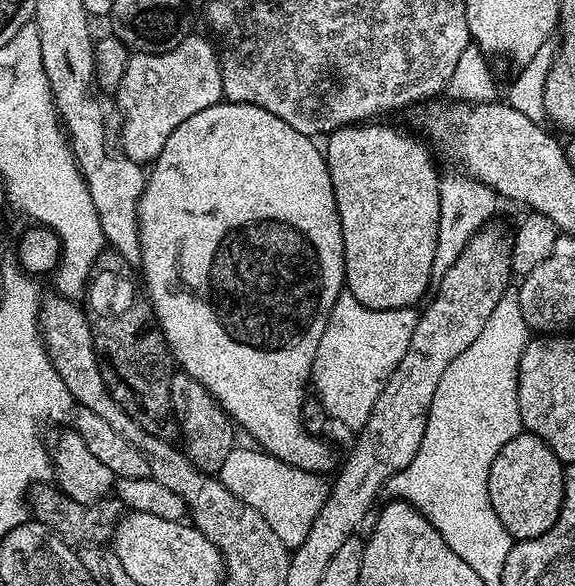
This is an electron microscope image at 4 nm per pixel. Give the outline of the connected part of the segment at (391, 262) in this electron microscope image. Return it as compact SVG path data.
M354 123L334 128L328 134L326 141L329 142L323 145L345 244L344 284L356 301L368 309L407 309L416 306L433 277L441 177L433 166L430 146L420 136L412 137L401 129L377 124L381 123Z

